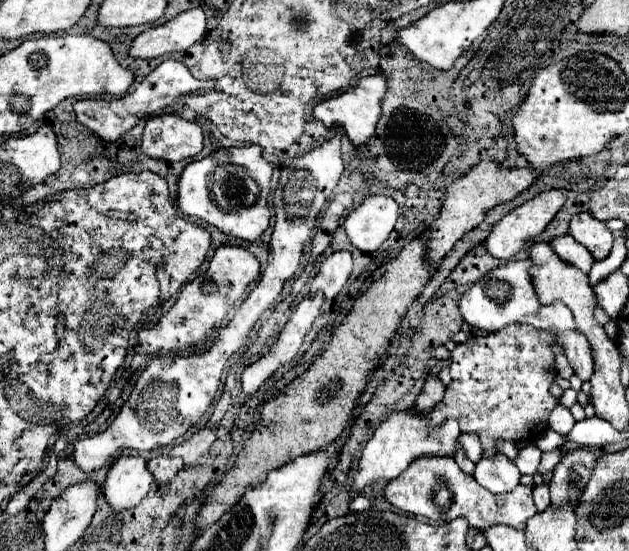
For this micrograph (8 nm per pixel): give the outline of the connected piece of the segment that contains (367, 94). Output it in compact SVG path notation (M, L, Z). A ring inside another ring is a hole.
M367 76L367 78L361 78L359 84L345 92L345 94L339 94L339 96L333 96L329 100L323 100L315 106L313 110L313 116L317 120L321 120L327 128L333 128L333 126L341 126L345 130L345 134L349 136L351 144L355 148L361 148L367 144L367 140L375 134L375 128L377 128L377 122L381 118L381 100L387 92L387 86L385 86L385 76Z

